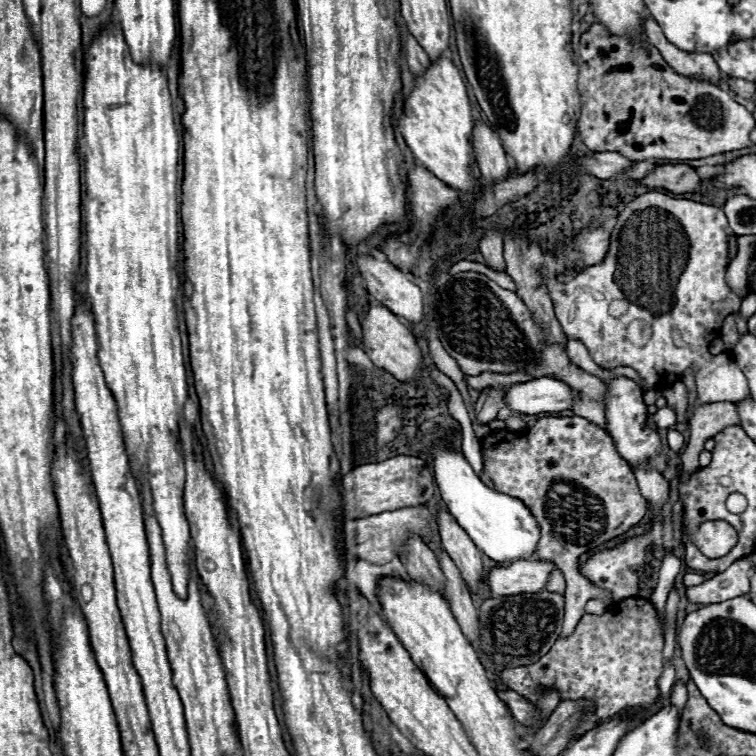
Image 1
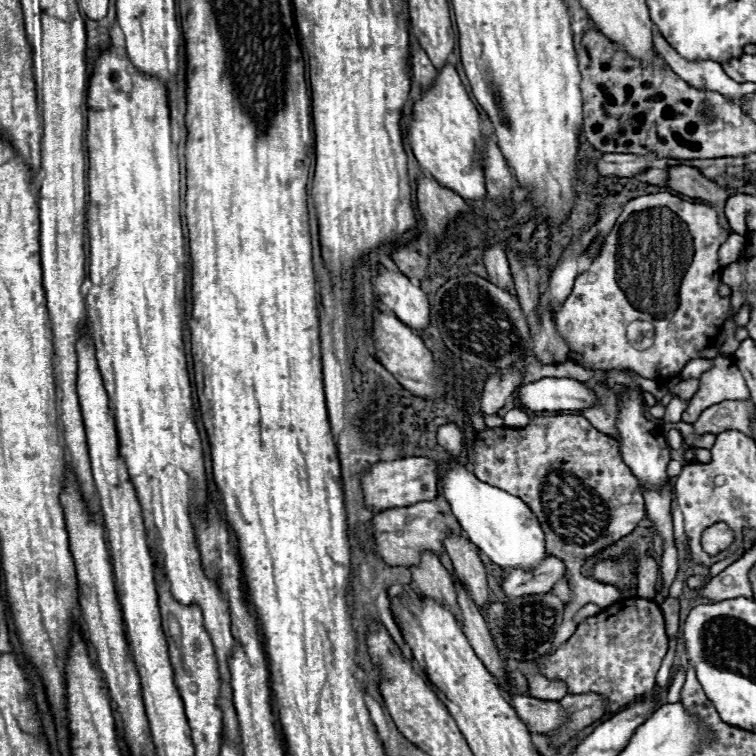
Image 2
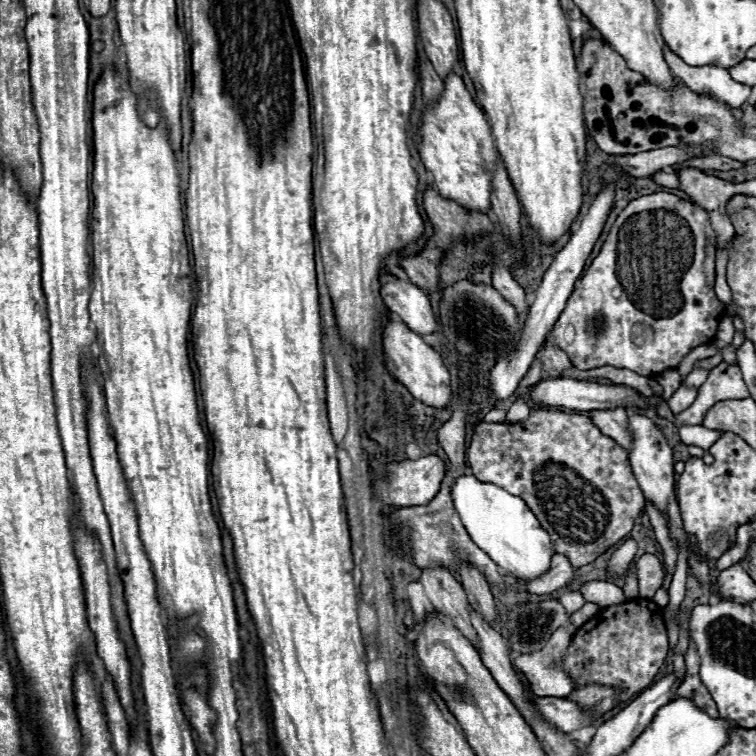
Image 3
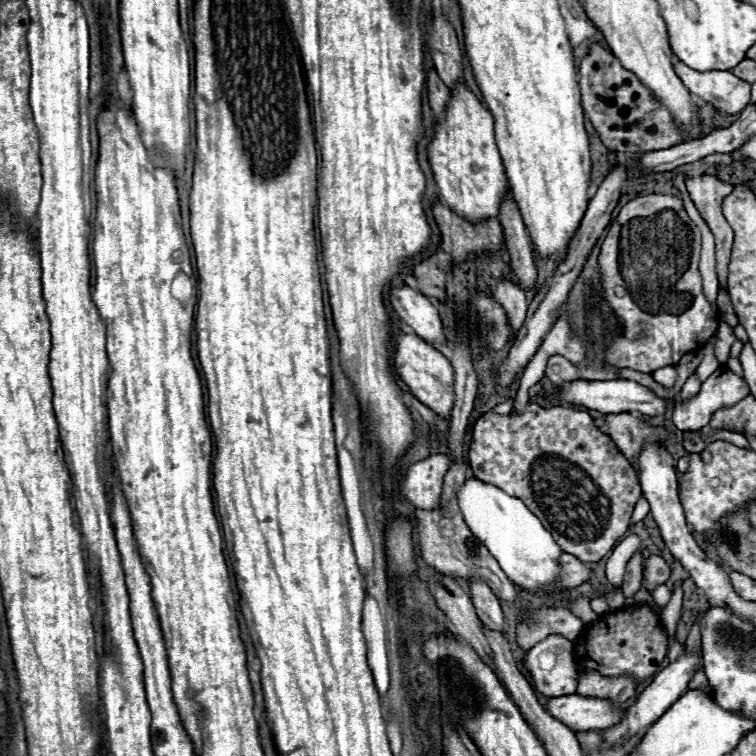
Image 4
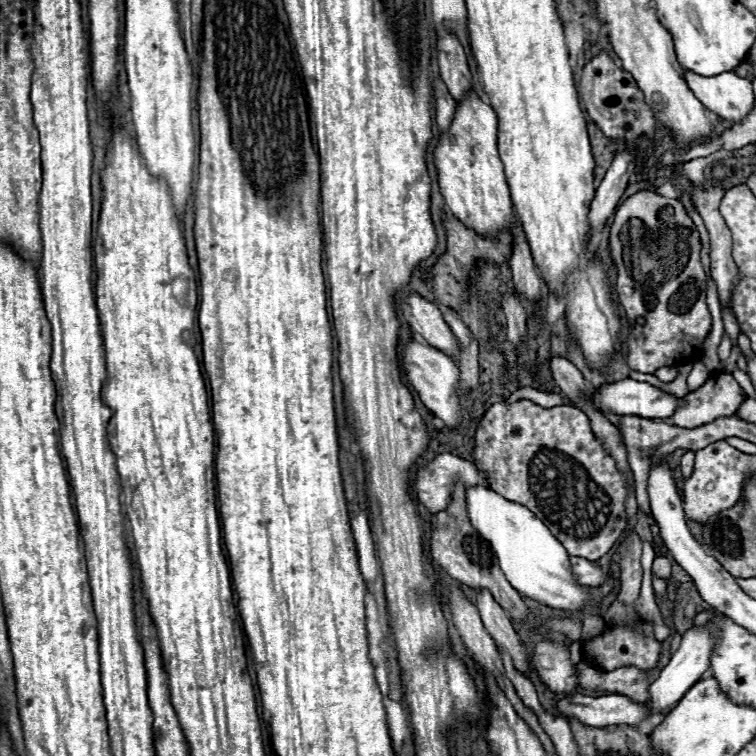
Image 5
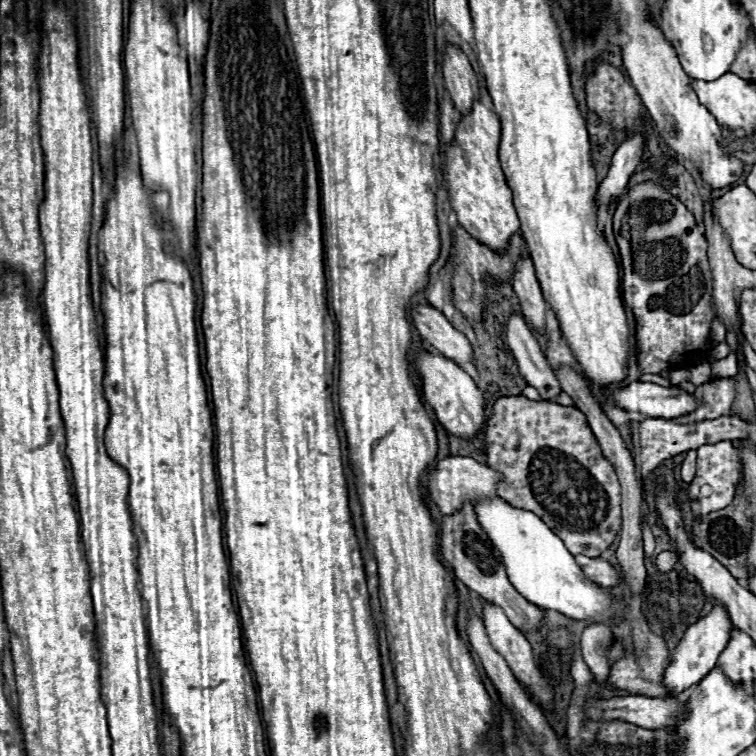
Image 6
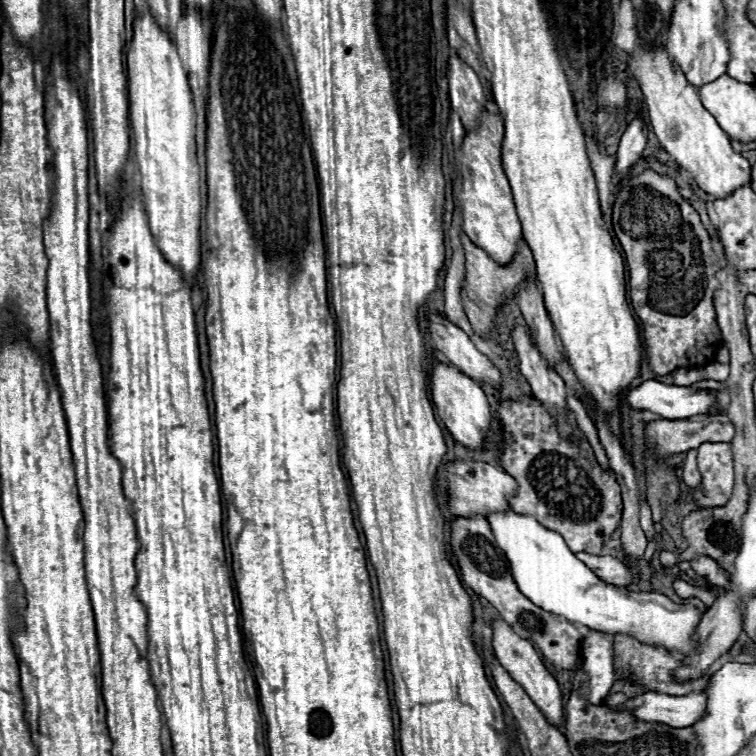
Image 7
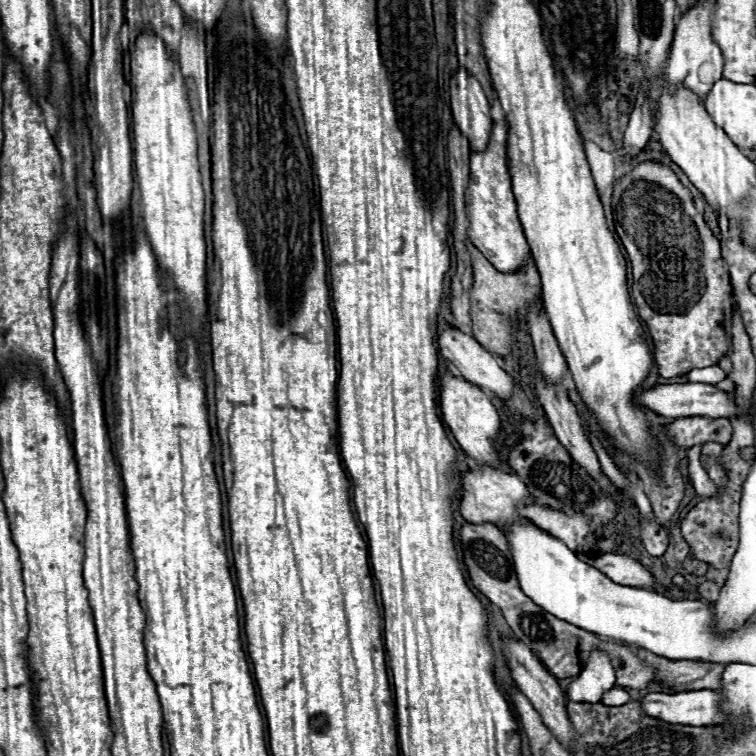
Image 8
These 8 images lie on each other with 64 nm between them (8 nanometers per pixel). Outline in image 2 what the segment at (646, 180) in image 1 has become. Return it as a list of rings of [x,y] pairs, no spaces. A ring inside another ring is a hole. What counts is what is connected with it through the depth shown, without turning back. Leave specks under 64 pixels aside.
[[[670,166],[666,186],[680,192],[680,194],[706,200],[712,208],[718,210],[718,214],[722,216],[724,228],[730,232],[730,226],[728,226],[726,216],[724,216],[724,204],[726,204],[728,196],[734,194],[734,190],[716,186],[712,180],[704,178],[698,168],[692,168],[692,166]]]

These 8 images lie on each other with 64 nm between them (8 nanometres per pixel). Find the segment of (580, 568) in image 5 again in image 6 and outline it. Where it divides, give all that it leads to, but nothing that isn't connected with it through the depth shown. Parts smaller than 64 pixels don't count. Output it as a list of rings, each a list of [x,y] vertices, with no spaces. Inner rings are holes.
[[[578,554],[576,562],[584,570],[584,574],[588,574],[588,578],[592,578],[592,582],[596,582],[598,586],[614,586],[622,580],[620,570],[602,558],[588,558]]]

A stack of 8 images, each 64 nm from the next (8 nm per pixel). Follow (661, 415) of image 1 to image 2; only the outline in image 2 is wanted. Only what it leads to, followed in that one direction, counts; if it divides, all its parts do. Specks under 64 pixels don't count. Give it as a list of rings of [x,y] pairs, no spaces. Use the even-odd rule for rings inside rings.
[[[672,398],[670,404],[666,406],[666,412],[662,416],[662,422],[664,424],[676,424],[676,422],[680,422],[680,416],[686,410],[686,406],[688,406],[688,402],[684,402],[680,398]]]

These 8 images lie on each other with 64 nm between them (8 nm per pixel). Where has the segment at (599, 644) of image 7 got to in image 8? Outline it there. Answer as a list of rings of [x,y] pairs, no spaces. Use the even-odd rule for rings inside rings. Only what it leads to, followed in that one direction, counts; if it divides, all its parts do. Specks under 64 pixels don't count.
[[[592,650],[588,664],[570,684],[568,696],[574,702],[596,704],[602,700],[604,692],[614,688],[614,684],[616,684],[616,676],[608,654],[604,654],[604,650]]]

